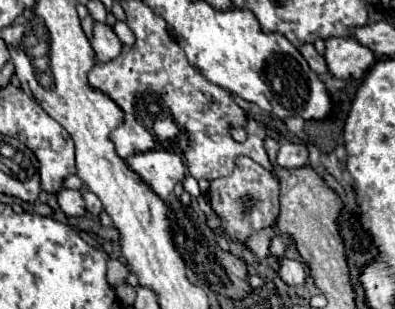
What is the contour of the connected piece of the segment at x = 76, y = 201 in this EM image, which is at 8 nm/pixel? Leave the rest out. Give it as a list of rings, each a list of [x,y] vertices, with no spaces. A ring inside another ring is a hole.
[[[62,189],[56,193],[56,201],[58,201],[58,207],[64,215],[70,215],[70,217],[82,217],[82,205],[84,205],[84,199],[82,199],[82,193],[80,191],[72,191],[72,189]]]

